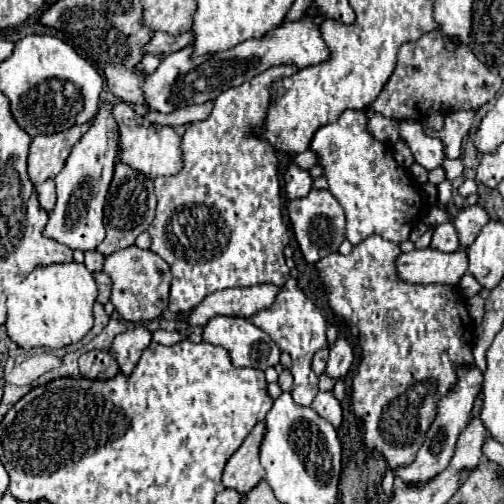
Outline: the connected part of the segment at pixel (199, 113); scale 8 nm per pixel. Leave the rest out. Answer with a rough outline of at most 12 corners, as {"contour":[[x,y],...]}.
{"contour":[[213,101],[169,115],[149,111],[151,123],[177,127],[207,119]]}

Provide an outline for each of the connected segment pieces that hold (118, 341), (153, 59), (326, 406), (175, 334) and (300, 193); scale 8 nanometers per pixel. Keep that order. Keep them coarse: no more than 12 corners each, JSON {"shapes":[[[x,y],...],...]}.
{"shapes":[[[145,327],[115,337],[111,353],[123,375],[131,373],[151,343]],[[145,55],[135,71],[149,75],[157,69],[163,55]],[[317,393],[311,407],[335,427],[343,409],[333,393]],[[155,331],[153,341],[175,345],[187,337],[179,331]],[[289,165],[285,191],[289,199],[305,197],[311,191],[309,171]]]}

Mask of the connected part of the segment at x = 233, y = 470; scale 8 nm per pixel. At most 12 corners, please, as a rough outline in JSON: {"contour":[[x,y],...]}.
{"contour":[[257,423],[223,471],[225,487],[247,493],[265,471],[259,445],[265,423]]}

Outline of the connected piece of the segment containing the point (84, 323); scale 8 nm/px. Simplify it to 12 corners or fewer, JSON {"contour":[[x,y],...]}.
{"contour":[[71,261],[7,297],[7,335],[61,349],[93,327],[97,285]]}

